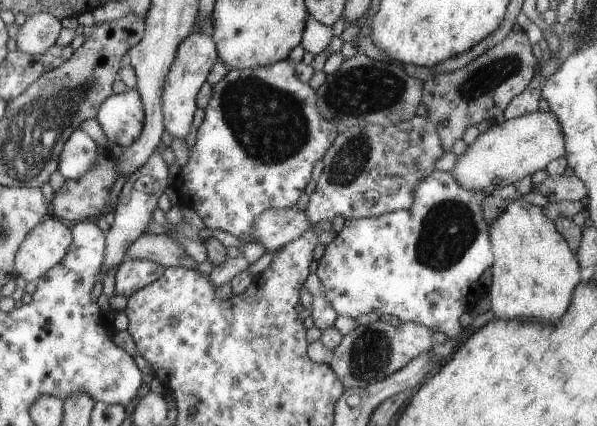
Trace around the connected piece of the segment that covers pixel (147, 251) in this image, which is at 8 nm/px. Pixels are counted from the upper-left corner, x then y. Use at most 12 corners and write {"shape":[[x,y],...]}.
{"shape":[[144,232],[127,259],[183,267],[190,255],[169,233]]}

